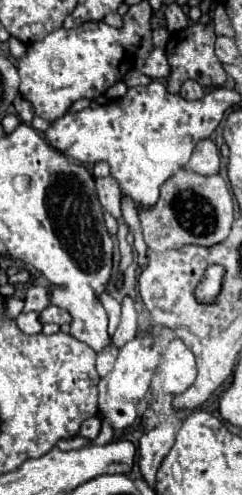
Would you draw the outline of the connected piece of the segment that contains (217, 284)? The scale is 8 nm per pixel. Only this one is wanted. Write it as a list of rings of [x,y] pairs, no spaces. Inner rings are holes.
[[[219,264],[207,266],[207,270],[203,272],[203,278],[199,280],[199,286],[195,288],[197,302],[215,304],[221,290],[223,290],[223,278],[225,278],[223,266],[219,266]]]

